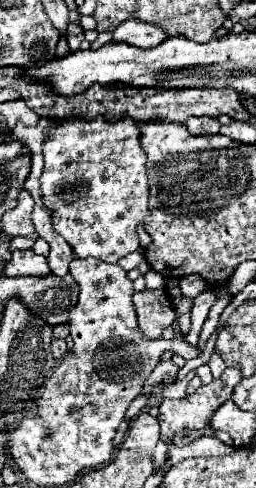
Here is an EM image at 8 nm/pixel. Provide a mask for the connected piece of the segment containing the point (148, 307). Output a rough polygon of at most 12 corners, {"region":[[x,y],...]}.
{"region":[[165,289],[133,293],[139,329],[161,339],[175,323]]}

